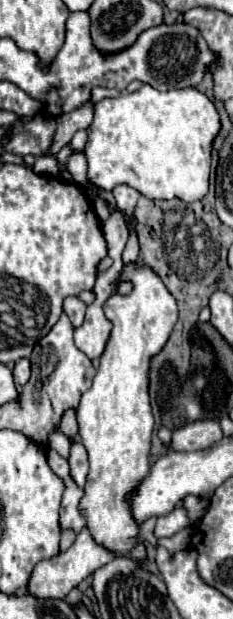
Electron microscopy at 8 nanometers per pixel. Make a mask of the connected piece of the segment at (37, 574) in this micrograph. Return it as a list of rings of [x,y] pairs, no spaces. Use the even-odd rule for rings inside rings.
[[[83,528],[79,534],[77,534],[77,540],[73,542],[73,546],[67,550],[67,552],[61,552],[57,554],[55,558],[49,558],[49,560],[41,560],[31,576],[29,576],[29,582],[25,586],[25,594],[29,596],[35,596],[35,598],[53,598],[53,600],[63,600],[71,588],[75,588],[77,584],[81,584],[81,580],[85,580],[89,574],[93,574],[99,566],[107,564],[115,554],[105,550],[103,546],[99,546],[87,528]]]

